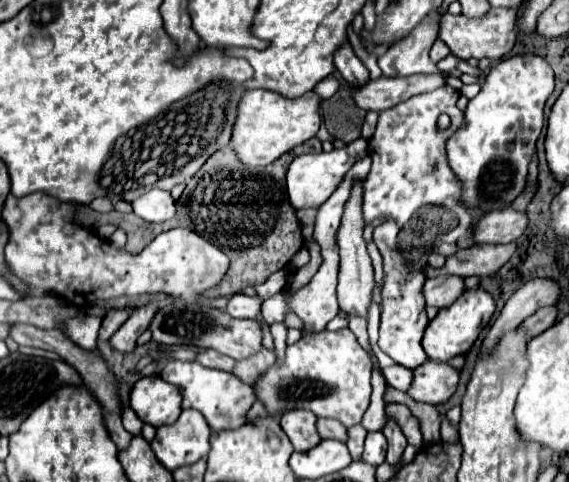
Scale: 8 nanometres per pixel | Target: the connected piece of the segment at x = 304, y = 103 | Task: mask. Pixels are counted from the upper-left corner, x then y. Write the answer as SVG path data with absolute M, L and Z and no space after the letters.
M247 90L239 102L237 108L237 120L235 120L235 128L233 128L233 136L231 136L231 148L235 148L237 158L247 164L247 166L267 166L271 162L275 162L279 156L283 156L285 152L293 150L295 146L307 142L309 138L313 138L319 130L321 118L319 118L319 98L315 92L307 92L305 96L297 98L297 100L289 100L283 98L275 92L269 90Z

